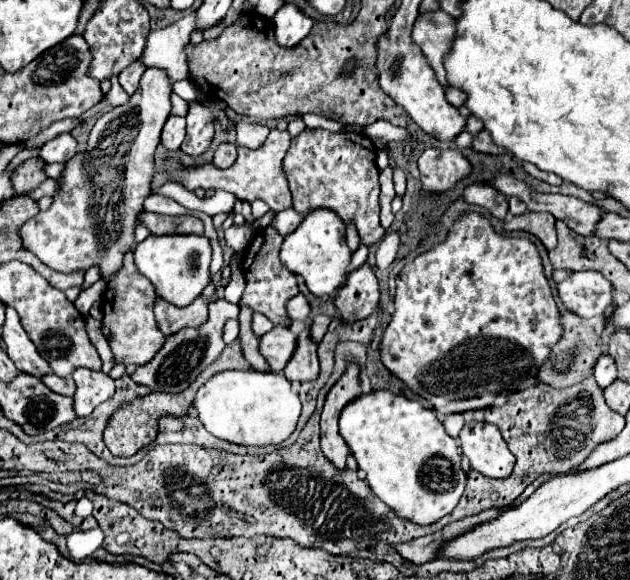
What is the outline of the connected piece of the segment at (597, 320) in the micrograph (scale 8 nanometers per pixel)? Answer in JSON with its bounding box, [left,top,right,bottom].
[557,272,611,335]

